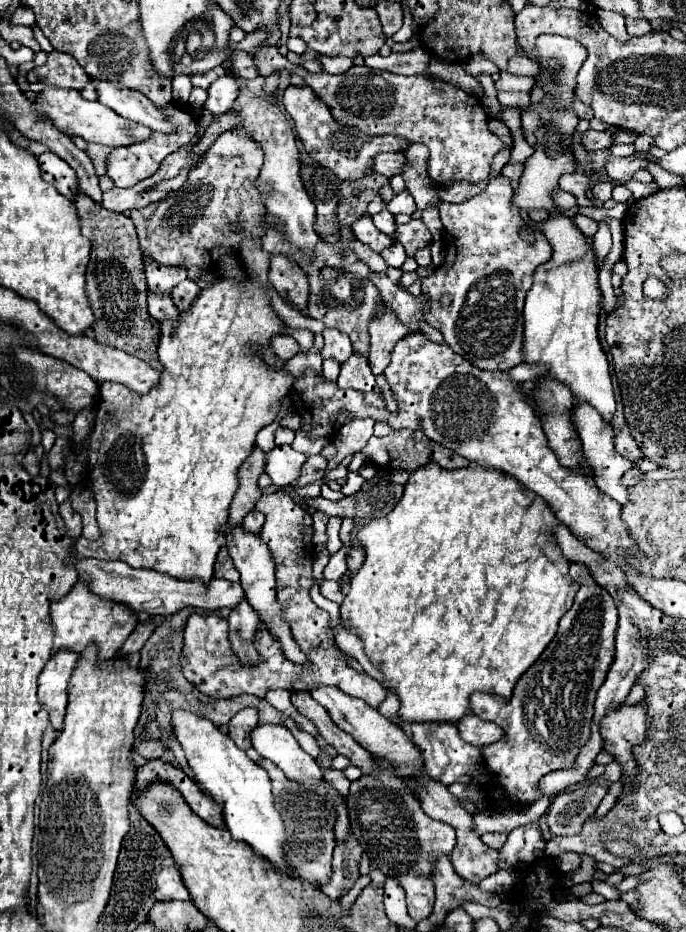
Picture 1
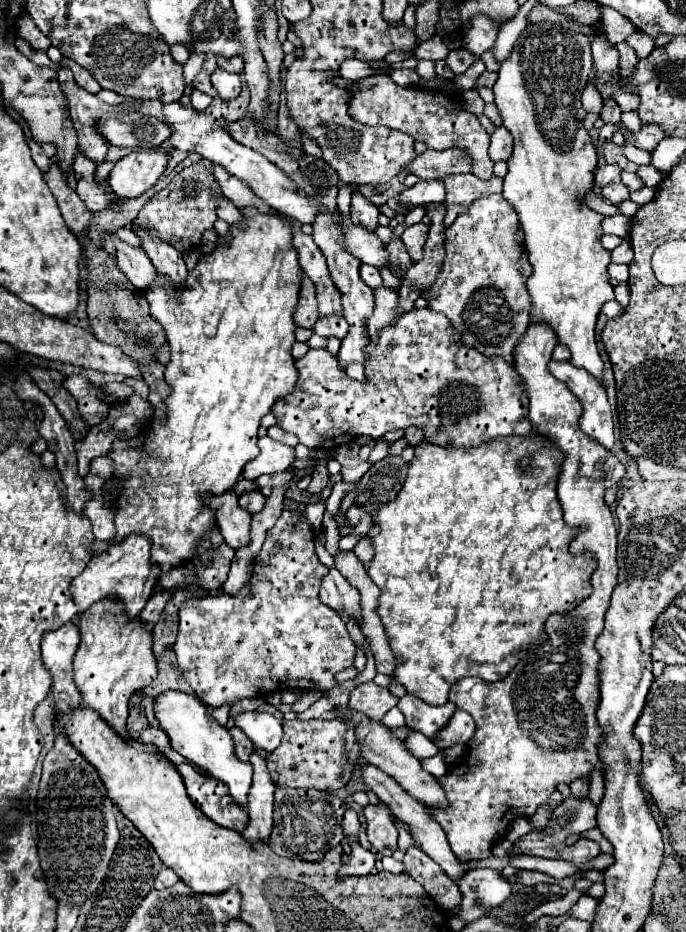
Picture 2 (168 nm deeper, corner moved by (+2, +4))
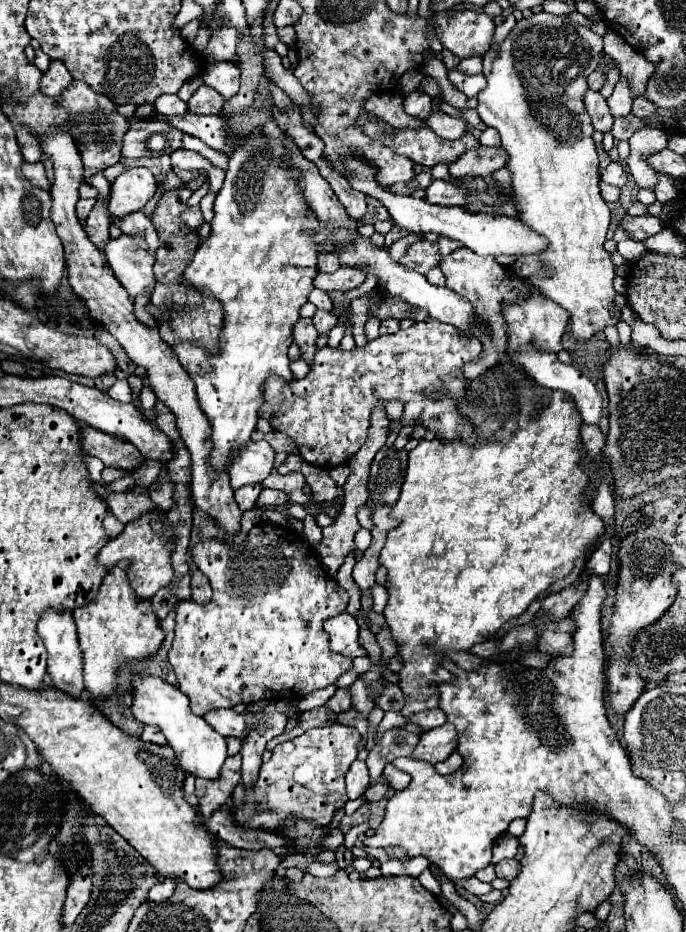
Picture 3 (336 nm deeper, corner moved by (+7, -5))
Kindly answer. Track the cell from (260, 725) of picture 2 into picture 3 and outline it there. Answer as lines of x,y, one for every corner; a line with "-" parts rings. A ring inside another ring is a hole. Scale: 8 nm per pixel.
215,709
211,713
205,713
203,719
221,735
225,737
237,737
243,739
247,735
247,725
243,721
243,715
235,709

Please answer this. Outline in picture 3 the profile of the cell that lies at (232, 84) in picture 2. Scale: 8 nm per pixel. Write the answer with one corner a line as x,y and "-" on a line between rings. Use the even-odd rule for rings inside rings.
211,61
201,73
205,85
219,91
223,97
231,99
239,91
239,67
233,61

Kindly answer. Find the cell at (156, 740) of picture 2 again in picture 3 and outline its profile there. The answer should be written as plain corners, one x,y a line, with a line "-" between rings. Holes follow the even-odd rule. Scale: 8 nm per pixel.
145,725
143,733
141,733
141,739
149,741
149,743
157,743
157,745
165,745
165,743
167,743
165,735
163,735
161,729
155,727
155,725

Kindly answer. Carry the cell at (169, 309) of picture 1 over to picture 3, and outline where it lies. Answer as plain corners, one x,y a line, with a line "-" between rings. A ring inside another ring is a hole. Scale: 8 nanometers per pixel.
99,197
95,207
91,209
91,217
85,221
85,233
89,235
89,239
93,243
99,245
99,249
103,251
107,239
109,239
109,213
107,213
107,205
109,205
109,197

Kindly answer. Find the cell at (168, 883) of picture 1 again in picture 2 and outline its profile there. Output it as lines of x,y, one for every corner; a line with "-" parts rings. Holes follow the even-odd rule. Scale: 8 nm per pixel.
164,868
164,870
156,876
156,884
154,884
154,888
156,888
156,890
164,890
164,888
174,886
178,880
180,880
180,878
176,876
176,872
172,872
170,868

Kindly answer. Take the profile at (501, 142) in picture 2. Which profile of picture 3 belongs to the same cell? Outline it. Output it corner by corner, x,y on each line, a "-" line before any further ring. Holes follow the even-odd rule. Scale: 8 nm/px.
487,127
487,129
481,133
479,141
481,141
483,145
489,145
489,147
499,147
499,145
501,145
501,137
499,137
499,133
497,133
493,127

